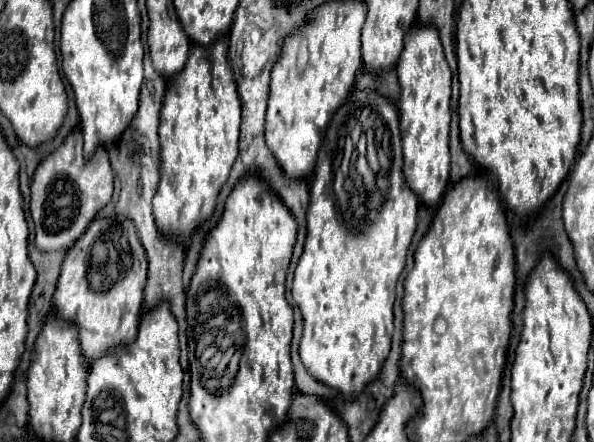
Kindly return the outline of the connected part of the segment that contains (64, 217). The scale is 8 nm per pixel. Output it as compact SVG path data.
M71 131L65 141L51 153L47 155L35 169L33 181L31 181L31 217L35 225L35 245L41 251L57 251L57 249L69 249L81 233L85 233L87 225L93 221L99 209L103 209L113 195L113 173L109 165L107 151L103 147L97 147L95 151L95 161L85 159L83 155L83 135L81 131Z

